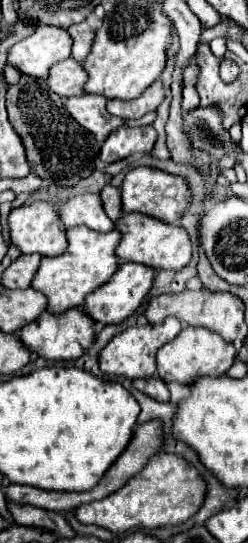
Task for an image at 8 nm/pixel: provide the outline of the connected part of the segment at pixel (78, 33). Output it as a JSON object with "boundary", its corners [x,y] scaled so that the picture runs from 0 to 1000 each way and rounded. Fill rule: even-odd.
{"boundary":[[[331,39],[331,42],[290,46],[290,50],[274,53],[274,61],[282,61],[290,72],[298,72],[290,105],[298,105],[306,112],[339,112],[339,105],[347,105],[347,101],[363,98],[363,90],[371,90],[371,76],[379,76],[379,68],[387,68],[387,57],[379,57],[347,39]]]}

